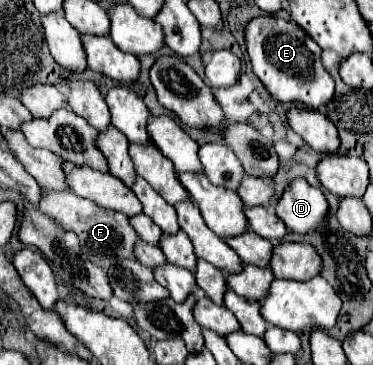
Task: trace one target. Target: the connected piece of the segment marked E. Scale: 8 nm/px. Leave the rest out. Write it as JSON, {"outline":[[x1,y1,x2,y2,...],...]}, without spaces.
{"outline":[[260,16,246,24,244,36,252,70,272,98,280,102,298,102,304,108,318,108,332,100,334,80,320,62,322,50,300,26,276,16]]}

